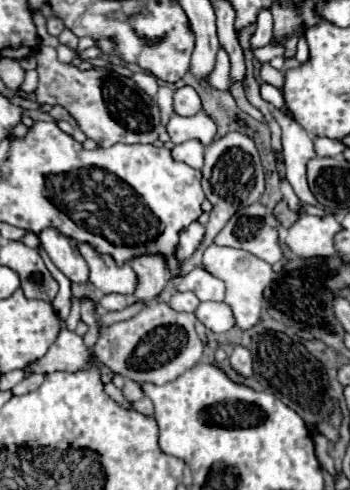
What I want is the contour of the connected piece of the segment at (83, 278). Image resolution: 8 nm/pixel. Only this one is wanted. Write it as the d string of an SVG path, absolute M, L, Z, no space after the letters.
M47 227L39 233L41 245L47 251L47 255L51 257L51 261L65 273L65 277L69 281L77 281L77 283L87 283L89 281L89 269L85 259L81 257L77 243L69 237L65 237L63 233L59 233L53 227Z

